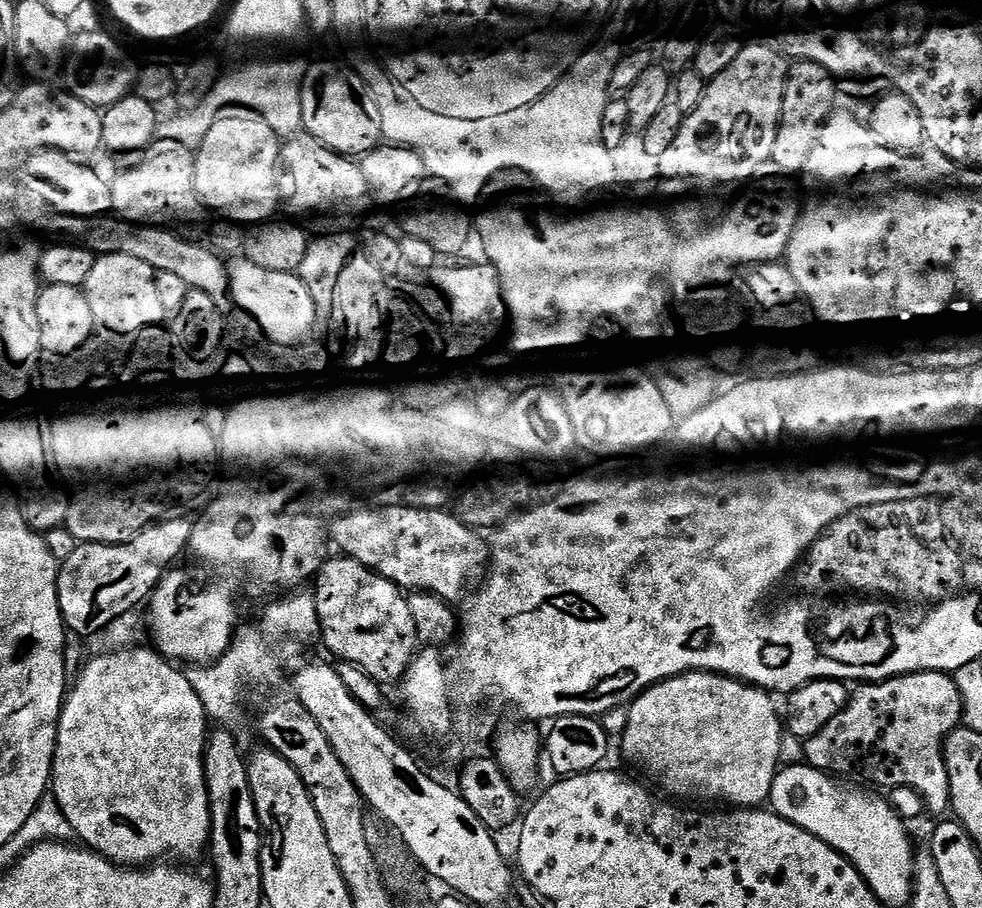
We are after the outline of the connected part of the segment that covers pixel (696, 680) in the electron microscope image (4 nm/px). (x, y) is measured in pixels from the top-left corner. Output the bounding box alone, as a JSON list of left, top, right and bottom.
[622,672,782,810]

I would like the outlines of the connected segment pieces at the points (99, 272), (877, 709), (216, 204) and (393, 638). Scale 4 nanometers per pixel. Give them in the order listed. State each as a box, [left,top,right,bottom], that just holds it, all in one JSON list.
[[82,252,166,336],[803,672,964,818],[194,114,281,226],[314,559,418,686]]

